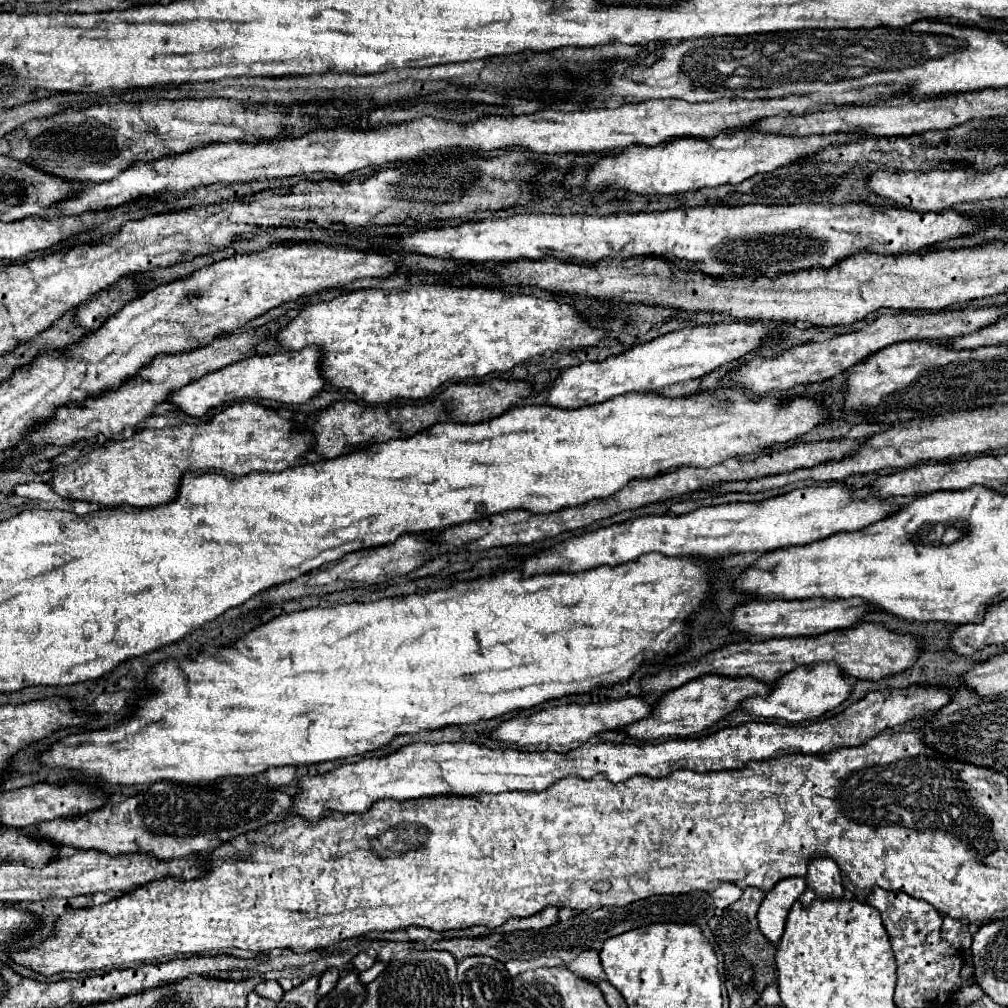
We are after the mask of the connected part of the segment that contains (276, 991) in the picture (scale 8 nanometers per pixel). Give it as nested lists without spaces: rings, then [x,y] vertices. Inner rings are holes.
[[[260,982],[258,986],[256,986],[256,992],[258,994],[262,994],[262,996],[266,996],[266,998],[274,998],[276,1002],[282,998],[282,994],[284,994],[284,990],[282,990],[282,986],[278,984],[278,982]]]

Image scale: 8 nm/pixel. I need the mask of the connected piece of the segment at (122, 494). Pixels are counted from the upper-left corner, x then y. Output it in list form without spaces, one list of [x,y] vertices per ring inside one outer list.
[[[236,402],[212,416],[212,420],[166,426],[162,430],[144,428],[132,438],[112,438],[72,464],[52,466],[48,484],[62,498],[94,502],[106,508],[122,504],[136,508],[160,506],[176,498],[184,472],[224,470],[242,476],[254,470],[280,472],[296,466],[312,448],[312,436],[310,432],[292,432],[292,428],[294,424],[280,418],[274,410],[252,402]]]

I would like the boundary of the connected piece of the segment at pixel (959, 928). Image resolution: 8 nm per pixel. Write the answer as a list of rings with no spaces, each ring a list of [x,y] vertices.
[[[944,916],[944,922],[942,922],[942,938],[954,946],[956,950],[968,950],[970,944],[972,944],[972,934],[968,930],[968,924],[966,922],[958,922],[950,916]]]

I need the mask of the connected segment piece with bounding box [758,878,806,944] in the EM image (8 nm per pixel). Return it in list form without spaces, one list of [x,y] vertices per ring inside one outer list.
[[[784,878],[780,880],[770,892],[766,892],[760,910],[758,910],[758,924],[762,934],[772,942],[778,944],[786,916],[798,896],[804,892],[806,880],[804,878]]]

